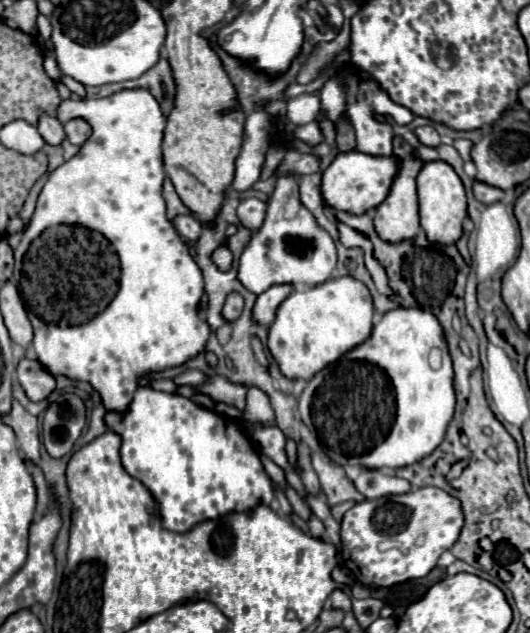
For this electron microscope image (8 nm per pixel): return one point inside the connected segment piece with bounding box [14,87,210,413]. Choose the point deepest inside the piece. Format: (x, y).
(114, 185)

